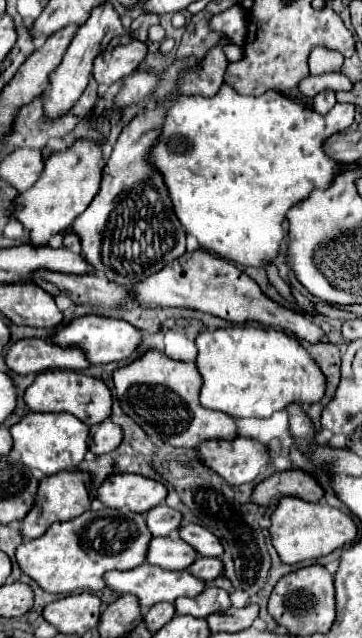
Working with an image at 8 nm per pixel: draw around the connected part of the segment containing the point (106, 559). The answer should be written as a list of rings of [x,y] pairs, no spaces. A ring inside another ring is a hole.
[[[122,509],[86,511],[84,515],[54,523],[42,537],[24,541],[16,549],[20,569],[48,593],[100,591],[106,587],[102,575],[112,569],[134,569],[146,561],[146,547],[152,539],[146,531],[146,515]]]

